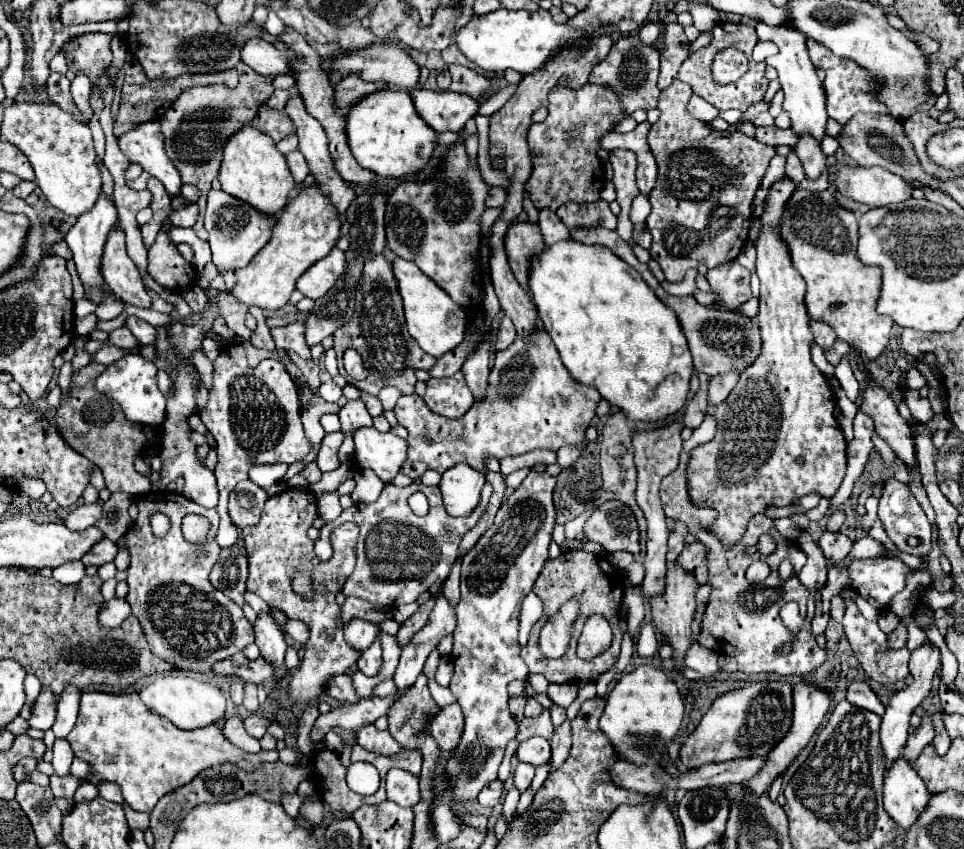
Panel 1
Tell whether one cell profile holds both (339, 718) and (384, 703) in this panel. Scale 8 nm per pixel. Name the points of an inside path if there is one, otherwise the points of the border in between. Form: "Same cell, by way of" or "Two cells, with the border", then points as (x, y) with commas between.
Same cell, by way of (371, 707)

